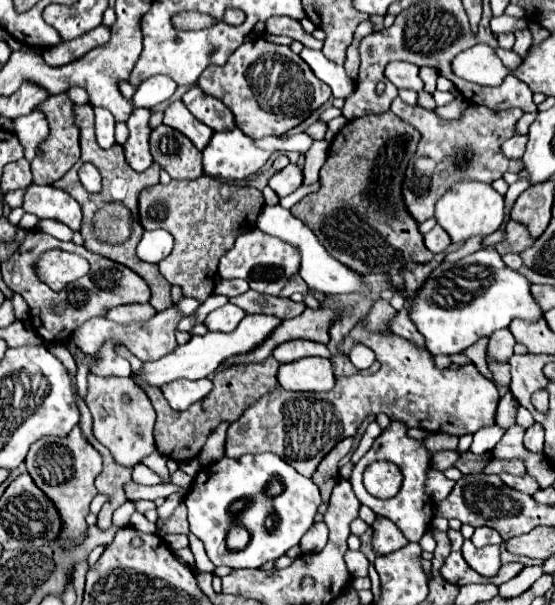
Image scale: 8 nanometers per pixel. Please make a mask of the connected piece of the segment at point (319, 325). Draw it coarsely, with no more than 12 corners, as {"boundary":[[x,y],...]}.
{"boundary":[[306,308],[284,320],[266,344],[226,364],[262,362],[296,338],[326,344],[336,312]]}

